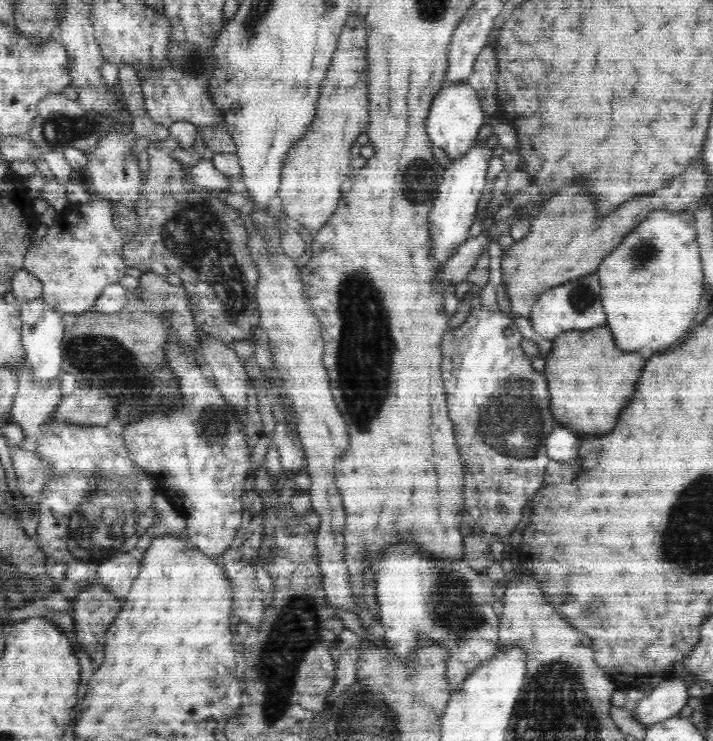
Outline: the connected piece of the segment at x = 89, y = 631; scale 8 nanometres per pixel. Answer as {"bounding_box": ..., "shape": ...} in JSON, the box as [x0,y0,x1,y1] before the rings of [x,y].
{"bounding_box":[73,583,125,664],"shape":[[[99,583],[91,584],[73,600],[75,638],[94,664],[103,663],[107,630],[124,604],[125,599],[118,598]]]}

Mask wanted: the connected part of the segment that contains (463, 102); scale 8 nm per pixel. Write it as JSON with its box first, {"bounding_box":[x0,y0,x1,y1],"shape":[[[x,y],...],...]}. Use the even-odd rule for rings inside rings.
{"bounding_box":[426,81,516,160],"shape":[[[444,81],[439,93],[432,102],[432,108],[426,121],[426,129],[428,129],[428,136],[433,146],[442,148],[450,158],[459,160],[464,153],[467,153],[467,150],[471,149],[474,141],[479,137],[482,126],[492,123],[493,133],[496,134],[501,146],[510,152],[516,152],[516,132],[513,132],[512,125],[493,116],[484,115],[483,107],[470,83],[460,81],[458,84],[450,84],[450,81]]]}

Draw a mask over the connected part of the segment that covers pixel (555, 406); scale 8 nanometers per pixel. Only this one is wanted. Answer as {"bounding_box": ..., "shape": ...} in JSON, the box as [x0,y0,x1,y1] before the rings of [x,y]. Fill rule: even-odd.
{"bounding_box":[546,325,644,434],"shape":[[[608,325],[585,331],[567,331],[552,340],[551,351],[546,358],[546,378],[552,396],[552,414],[556,422],[574,432],[608,434],[616,426],[624,404],[634,394],[636,378],[644,366],[640,354],[624,354],[612,342]],[[594,354],[620,354],[620,356],[594,356]],[[590,370],[596,370],[594,374]],[[604,370],[612,370],[606,374]]]}

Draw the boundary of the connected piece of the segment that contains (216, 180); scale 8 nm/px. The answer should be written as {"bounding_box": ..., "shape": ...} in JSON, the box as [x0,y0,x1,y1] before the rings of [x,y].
{"bounding_box":[185,157,234,197],"shape":[[[202,157],[196,165],[185,166],[185,175],[188,194],[194,194],[196,189],[208,189],[208,192],[218,193],[224,197],[227,189],[234,187],[232,181],[216,169],[213,159]]]}

